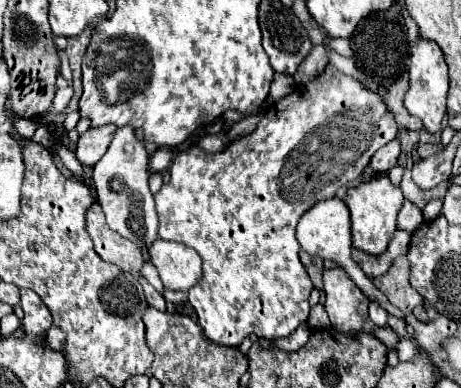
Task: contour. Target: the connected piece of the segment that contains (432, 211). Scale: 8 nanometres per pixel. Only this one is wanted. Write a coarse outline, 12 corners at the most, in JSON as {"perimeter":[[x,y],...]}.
{"perimeter":[[442,199],[430,201],[422,210],[428,222],[441,213]]}

